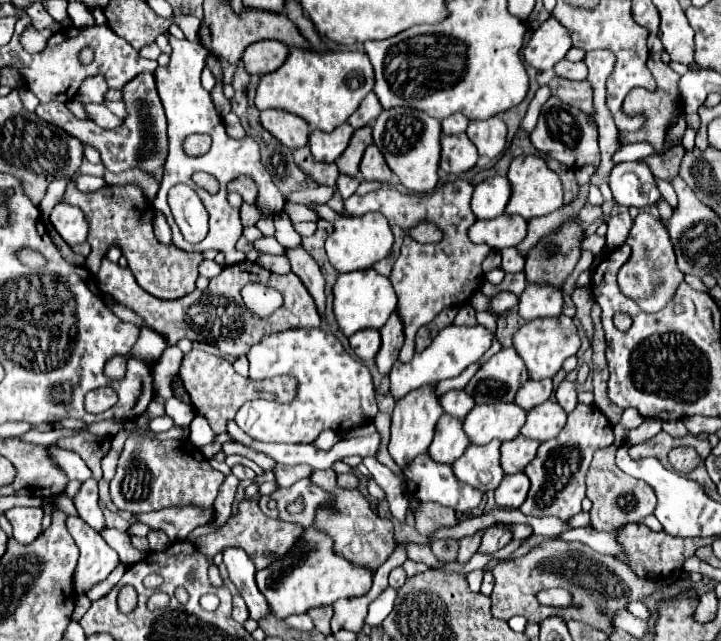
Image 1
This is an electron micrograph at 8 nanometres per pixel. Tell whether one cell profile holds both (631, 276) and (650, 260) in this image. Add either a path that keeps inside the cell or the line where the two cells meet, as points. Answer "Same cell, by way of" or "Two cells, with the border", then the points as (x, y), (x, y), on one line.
Same cell, by way of (638, 267)

